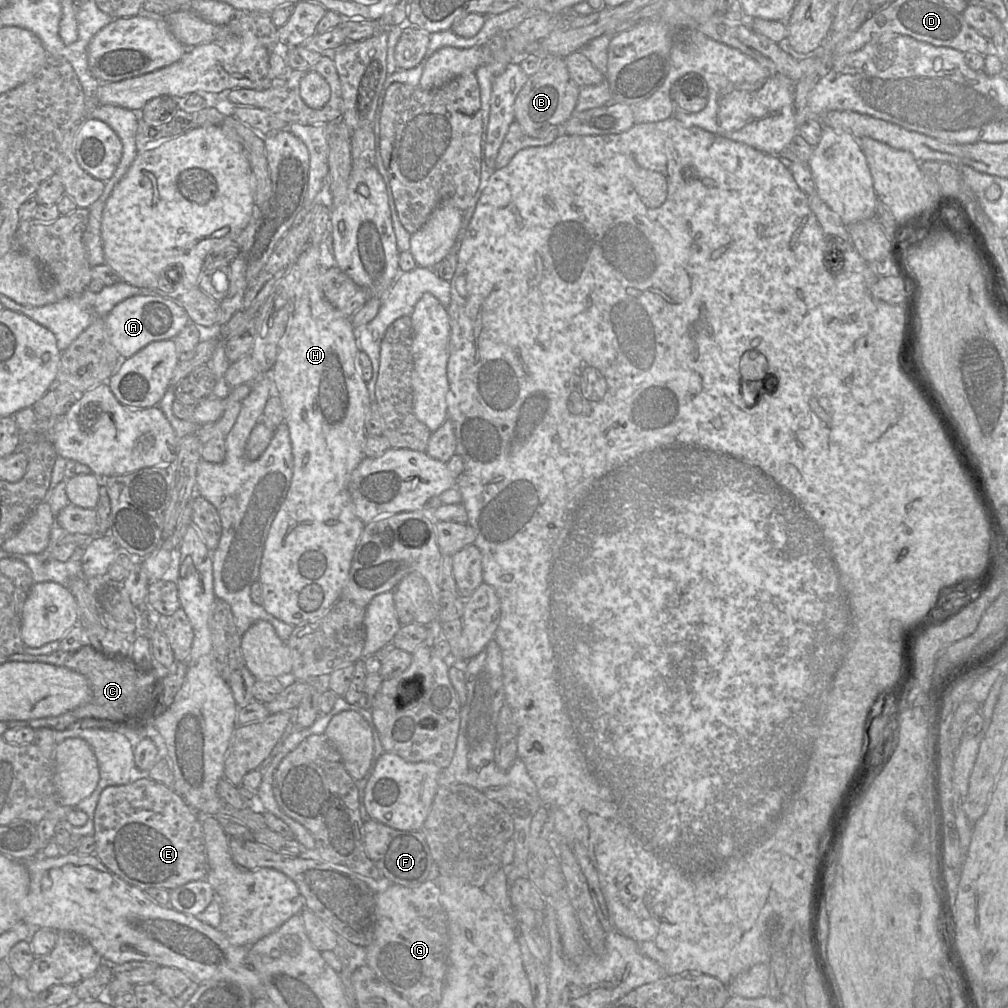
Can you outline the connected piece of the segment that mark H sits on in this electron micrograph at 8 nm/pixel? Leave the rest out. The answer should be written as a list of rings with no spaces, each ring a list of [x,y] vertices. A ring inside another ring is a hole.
[[[322,268],[309,270],[297,287],[294,312],[279,343],[269,377],[280,398],[293,454],[293,474],[264,547],[258,582],[264,610],[291,626],[324,616],[340,599],[348,580],[354,552],[365,524],[355,515],[349,493],[354,469],[364,458],[365,418],[372,405],[367,383],[356,368],[360,350],[350,318],[326,299],[320,286]]]

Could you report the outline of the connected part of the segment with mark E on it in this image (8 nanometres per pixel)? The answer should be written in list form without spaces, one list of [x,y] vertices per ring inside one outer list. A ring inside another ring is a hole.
[[[148,777],[121,786],[105,788],[94,813],[94,855],[113,873],[142,890],[174,889],[188,882],[203,880],[208,873],[208,861],[202,829],[202,819],[169,787]]]

